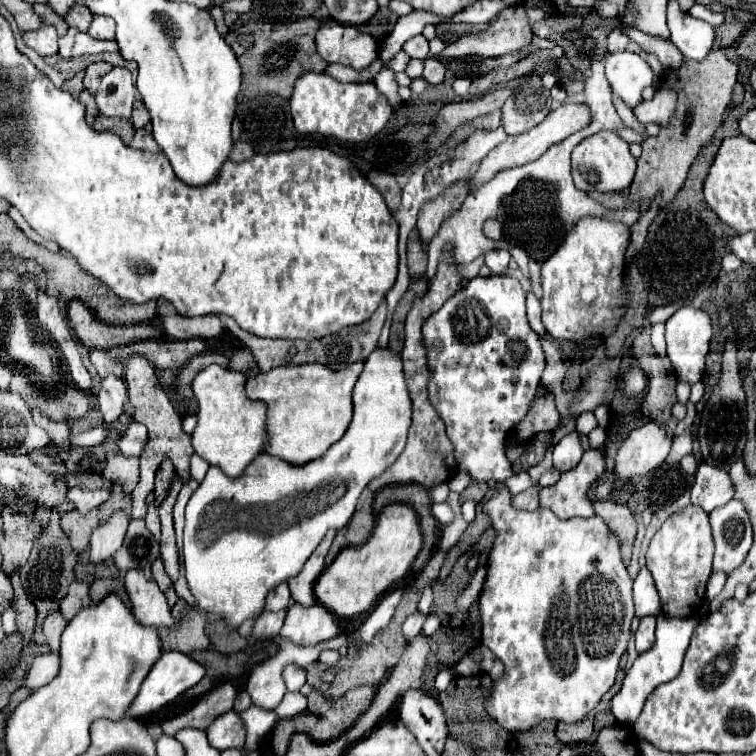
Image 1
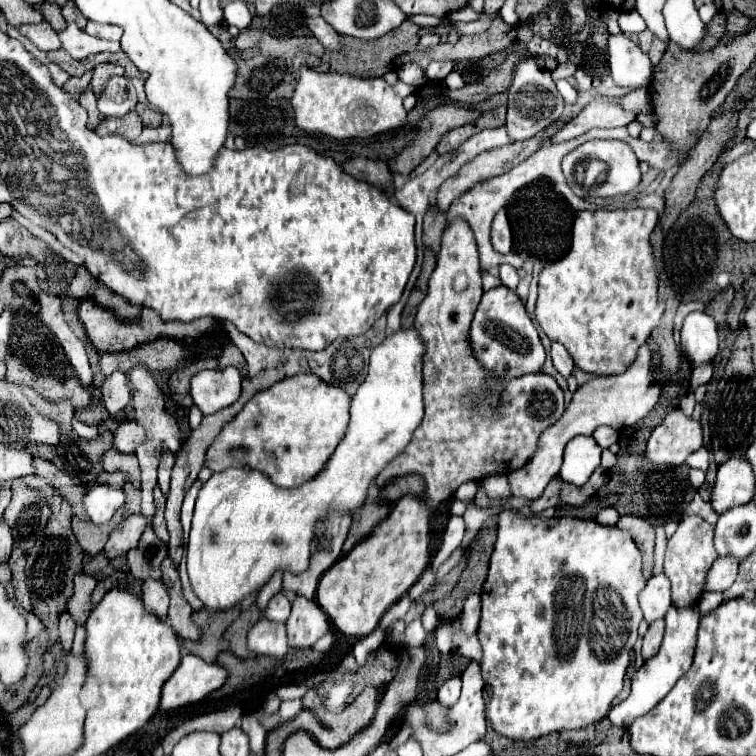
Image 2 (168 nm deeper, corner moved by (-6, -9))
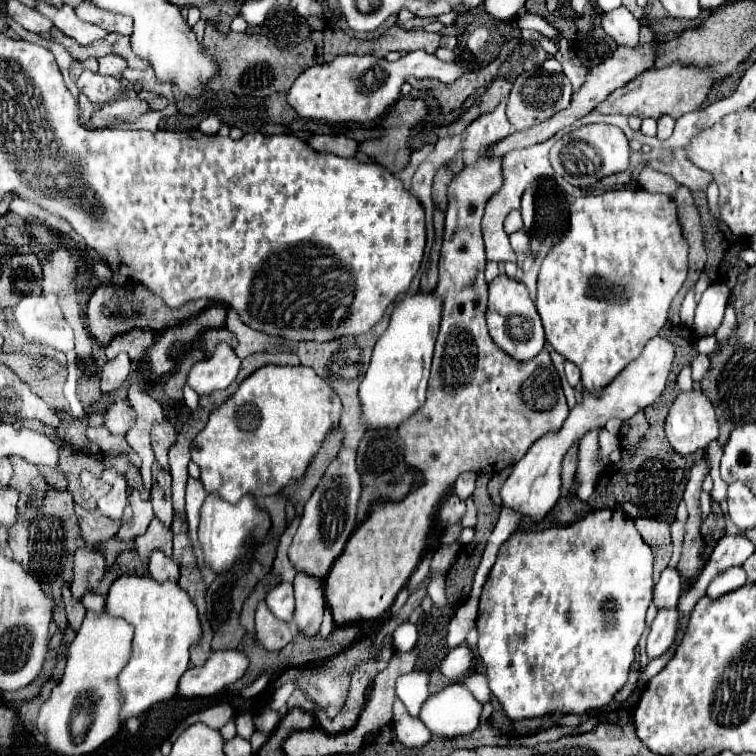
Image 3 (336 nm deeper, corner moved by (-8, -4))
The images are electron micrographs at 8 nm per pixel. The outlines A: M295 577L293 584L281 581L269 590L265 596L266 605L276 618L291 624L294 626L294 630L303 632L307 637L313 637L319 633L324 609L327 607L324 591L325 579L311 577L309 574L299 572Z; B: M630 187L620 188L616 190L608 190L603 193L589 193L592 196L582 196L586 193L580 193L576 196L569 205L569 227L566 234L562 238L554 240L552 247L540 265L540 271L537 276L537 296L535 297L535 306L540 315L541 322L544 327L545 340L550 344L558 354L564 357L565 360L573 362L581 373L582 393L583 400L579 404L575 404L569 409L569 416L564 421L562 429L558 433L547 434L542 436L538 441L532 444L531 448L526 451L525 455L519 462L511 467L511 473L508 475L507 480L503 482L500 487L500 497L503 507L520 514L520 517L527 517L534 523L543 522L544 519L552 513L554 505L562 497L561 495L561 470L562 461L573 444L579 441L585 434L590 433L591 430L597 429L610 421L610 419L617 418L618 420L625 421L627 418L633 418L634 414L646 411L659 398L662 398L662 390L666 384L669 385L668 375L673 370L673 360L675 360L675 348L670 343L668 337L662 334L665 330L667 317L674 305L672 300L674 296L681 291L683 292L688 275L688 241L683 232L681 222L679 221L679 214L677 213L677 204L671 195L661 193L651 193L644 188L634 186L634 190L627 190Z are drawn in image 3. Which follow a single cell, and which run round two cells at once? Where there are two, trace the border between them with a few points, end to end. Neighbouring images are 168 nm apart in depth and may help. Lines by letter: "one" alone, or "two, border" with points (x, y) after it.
A: two, border (293, 584), (294, 605), (293, 625)
B: two, border (661, 334), (651, 337), (640, 353), (601, 392), (583, 393)

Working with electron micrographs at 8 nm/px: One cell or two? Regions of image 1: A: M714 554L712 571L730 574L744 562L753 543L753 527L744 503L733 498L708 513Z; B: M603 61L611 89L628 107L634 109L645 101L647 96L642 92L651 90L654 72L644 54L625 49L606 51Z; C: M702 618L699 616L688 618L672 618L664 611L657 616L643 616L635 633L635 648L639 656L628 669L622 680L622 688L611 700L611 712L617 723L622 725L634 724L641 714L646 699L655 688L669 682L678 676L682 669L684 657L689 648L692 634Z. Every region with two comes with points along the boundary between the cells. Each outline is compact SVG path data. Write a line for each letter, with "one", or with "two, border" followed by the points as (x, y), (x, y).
A: one
B: one
C: two, border (657, 616), (653, 643), (650, 647), (639, 653)

